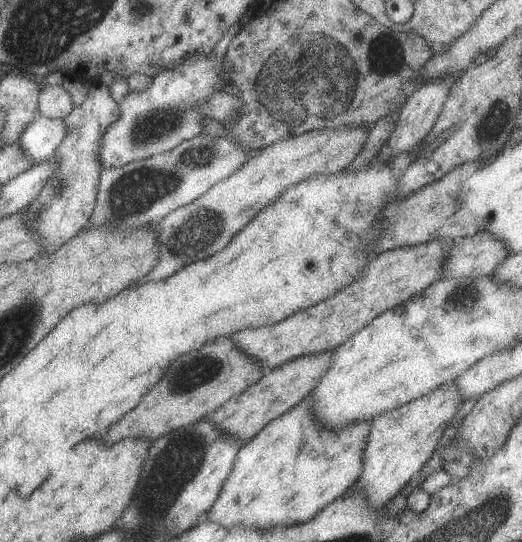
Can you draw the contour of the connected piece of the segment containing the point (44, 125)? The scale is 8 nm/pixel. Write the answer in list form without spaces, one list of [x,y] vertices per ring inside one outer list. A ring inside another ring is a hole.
[[[36,115],[35,119],[23,128],[17,141],[21,149],[33,160],[33,164],[36,164],[53,156],[64,135],[65,124],[62,119]]]

